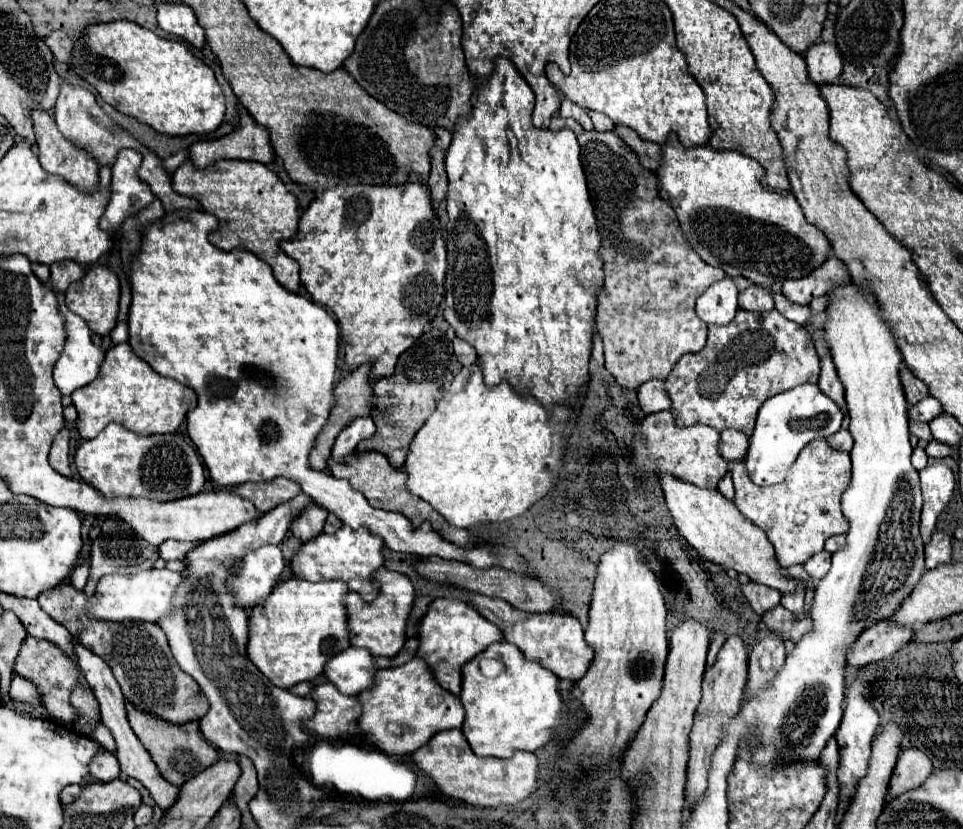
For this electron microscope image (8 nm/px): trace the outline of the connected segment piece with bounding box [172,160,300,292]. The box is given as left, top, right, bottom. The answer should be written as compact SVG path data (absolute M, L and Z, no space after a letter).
M186 160L172 174L172 186L178 194L194 196L206 212L210 212L212 216L218 218L218 228L210 232L210 242L214 246L218 246L226 252L234 250L234 248L250 250L260 260L264 260L266 264L272 266L272 272L274 272L276 280L286 290L298 292L298 288L300 288L298 264L292 258L288 258L288 254L284 254L278 246L280 240L290 240L298 232L298 204L296 204L294 194L288 192L288 188L282 184L282 180L278 180L278 176L272 170L268 170L260 162L242 162L242 160L218 160L218 162L210 164L208 168L196 168L190 160Z

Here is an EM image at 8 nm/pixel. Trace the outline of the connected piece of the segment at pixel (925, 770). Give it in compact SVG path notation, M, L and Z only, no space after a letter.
M916 748L904 750L890 778L890 796L900 796L902 792L920 788L930 774L932 774L932 764L922 750Z

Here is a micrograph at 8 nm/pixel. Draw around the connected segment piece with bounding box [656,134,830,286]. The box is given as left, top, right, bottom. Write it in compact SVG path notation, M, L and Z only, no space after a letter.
M670 134L662 144L662 162L656 176L662 198L664 194L670 196L670 204L688 244L706 264L722 268L728 276L746 276L756 284L772 286L776 280L784 282L788 278L804 278L828 258L830 242L818 228L806 222L794 194L790 190L772 190L766 186L764 168L744 154L732 150L712 150L708 144L684 148L680 140Z

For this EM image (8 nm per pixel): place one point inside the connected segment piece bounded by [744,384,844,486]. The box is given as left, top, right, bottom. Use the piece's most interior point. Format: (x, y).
(786, 422)

